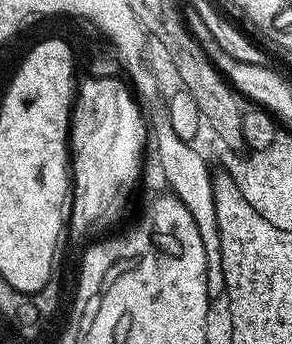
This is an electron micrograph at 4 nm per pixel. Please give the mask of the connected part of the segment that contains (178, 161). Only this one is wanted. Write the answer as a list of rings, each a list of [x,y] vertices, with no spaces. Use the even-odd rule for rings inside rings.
[[[167,125],[161,126],[160,136],[156,139],[156,155],[160,158],[160,171],[169,183],[171,194],[190,209],[190,217],[194,217],[194,225],[198,225],[198,233],[202,237],[202,245],[206,249],[206,273],[208,274],[208,297],[216,298],[225,294],[224,278],[222,277],[222,249],[220,248],[220,229],[218,227],[218,213],[214,209],[213,168],[208,168],[204,155],[195,151],[192,143],[182,141],[178,133]]]

